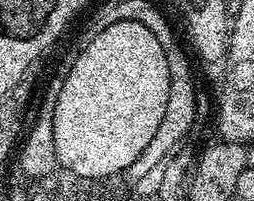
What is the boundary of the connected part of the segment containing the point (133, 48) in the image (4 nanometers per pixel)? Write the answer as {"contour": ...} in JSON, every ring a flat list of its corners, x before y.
{"contour":[[123,20,114,22,114,26,106,26,100,34,95,35,93,40,88,41,85,49,80,50,78,60,74,66,70,66,70,74,62,82,62,90,58,94,58,102,54,106,54,139,56,148,60,148,60,160,63,164,68,164,68,168,76,168,76,172,84,172,84,176,100,176,100,172,114,174,123,173,128,166,140,155,146,146,150,144,150,138,158,134,158,126,162,126,162,114,166,114,166,102,170,99,170,62,166,62,166,54,162,50,162,42,150,34,150,30,142,22,137,20]]}

